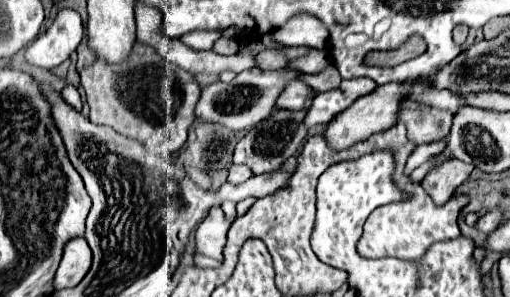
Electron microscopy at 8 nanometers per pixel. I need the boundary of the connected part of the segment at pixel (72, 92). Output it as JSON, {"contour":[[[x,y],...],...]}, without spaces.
{"contour":[[[67,83],[61,91],[61,95],[65,95],[65,101],[69,101],[75,109],[81,109],[81,99],[79,99],[79,91],[77,87],[73,87],[71,83]]]}

